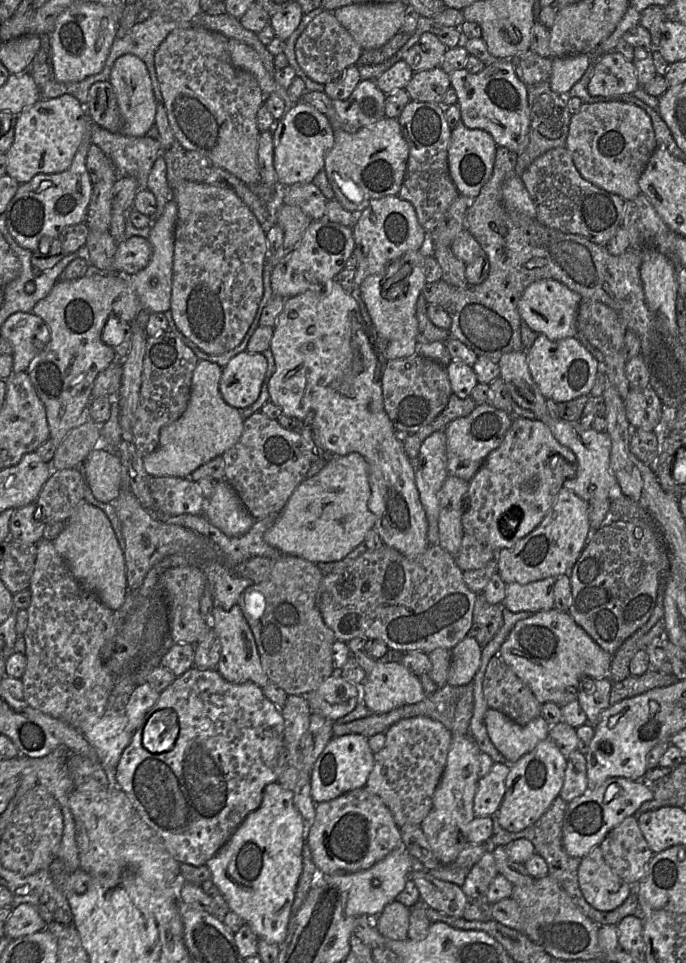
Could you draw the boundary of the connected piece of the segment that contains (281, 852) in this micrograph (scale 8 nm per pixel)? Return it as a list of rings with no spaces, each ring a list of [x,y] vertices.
[[[272,782],[264,788],[263,798],[259,808],[251,812],[245,818],[242,824],[227,841],[227,843],[206,863],[212,873],[211,879],[225,898],[230,911],[240,916],[245,921],[245,923],[250,926],[252,931],[259,939],[262,939],[268,943],[280,945],[287,936],[287,928],[295,899],[296,888],[303,868],[302,849],[306,838],[307,830],[305,829],[305,824],[300,812],[294,805],[293,792],[282,787],[279,782]]]

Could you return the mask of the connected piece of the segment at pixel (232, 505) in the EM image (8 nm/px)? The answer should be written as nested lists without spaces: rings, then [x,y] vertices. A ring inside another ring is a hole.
[[[224,479],[217,481],[213,494],[206,499],[203,515],[227,536],[242,536],[251,528],[255,519],[235,490]]]

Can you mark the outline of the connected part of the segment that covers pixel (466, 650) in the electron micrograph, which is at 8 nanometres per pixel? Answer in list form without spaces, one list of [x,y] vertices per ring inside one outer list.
[[[466,636],[452,650],[452,659],[446,684],[462,686],[473,681],[481,661],[482,647],[470,636]]]

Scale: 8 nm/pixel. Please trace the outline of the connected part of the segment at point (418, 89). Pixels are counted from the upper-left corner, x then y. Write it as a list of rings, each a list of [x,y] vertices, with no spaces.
[[[439,66],[430,70],[414,72],[405,89],[410,101],[442,105],[442,99],[450,86],[449,74]]]

